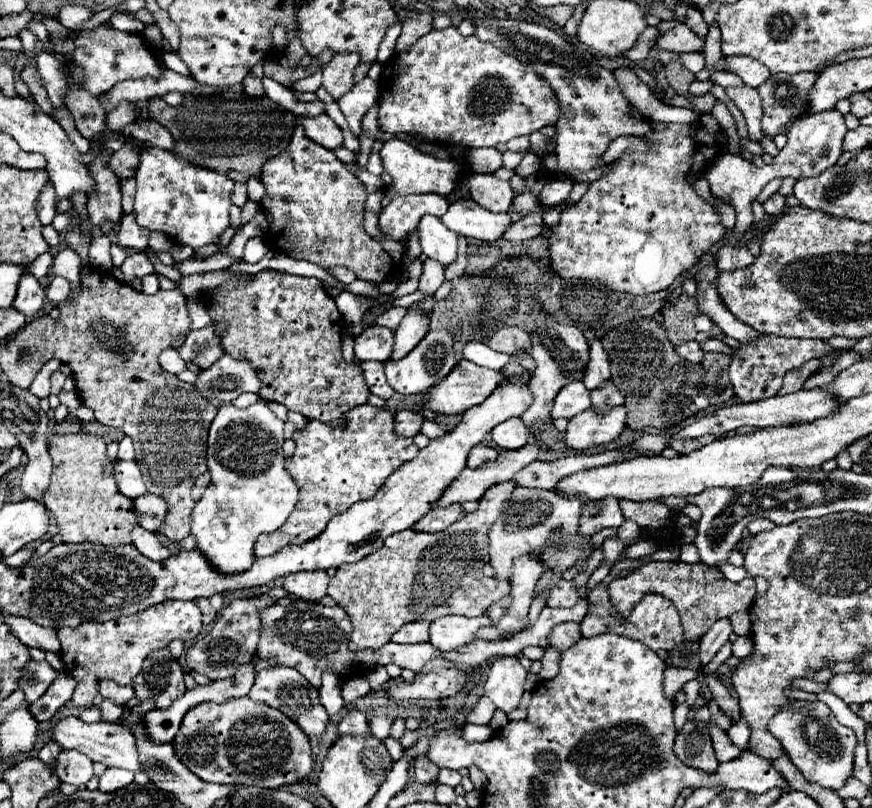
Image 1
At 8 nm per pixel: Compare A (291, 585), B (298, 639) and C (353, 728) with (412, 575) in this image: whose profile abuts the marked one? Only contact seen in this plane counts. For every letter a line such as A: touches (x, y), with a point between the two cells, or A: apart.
A: touches (327, 587)
B: touches (350, 628)
C: apart

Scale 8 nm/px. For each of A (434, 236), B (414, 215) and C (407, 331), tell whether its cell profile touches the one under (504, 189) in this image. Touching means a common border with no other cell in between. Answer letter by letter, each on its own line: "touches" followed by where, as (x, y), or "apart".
A: apart
B: apart
C: apart

